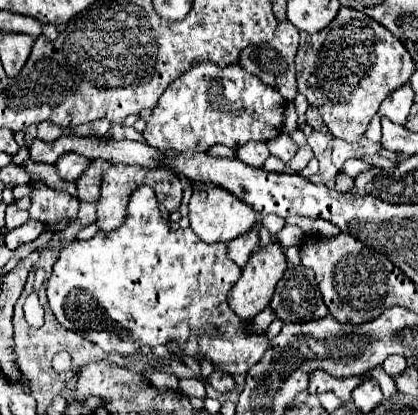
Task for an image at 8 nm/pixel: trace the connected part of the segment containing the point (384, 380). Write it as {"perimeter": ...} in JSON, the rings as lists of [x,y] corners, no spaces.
{"perimeter":[[[379,365],[379,367],[375,367],[371,375],[379,381],[379,385],[381,385],[381,389],[383,389],[383,395],[385,395],[385,397],[391,397],[391,395],[397,391],[397,387],[395,387],[393,379],[383,371],[383,367],[381,367],[381,365]]]}

